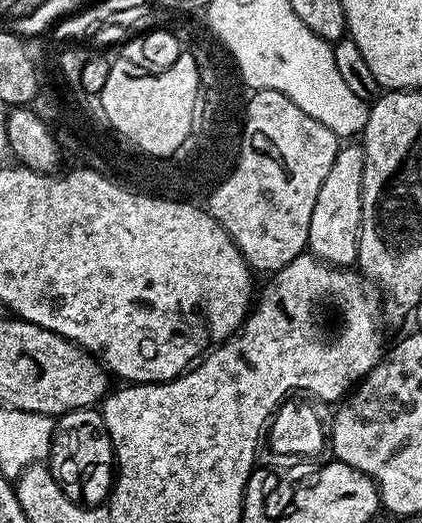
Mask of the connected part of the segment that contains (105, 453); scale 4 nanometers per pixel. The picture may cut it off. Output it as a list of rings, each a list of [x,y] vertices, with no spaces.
[[[97,407],[72,409],[56,418],[47,465],[67,499],[86,507],[102,505],[115,480],[115,454],[104,412]]]

